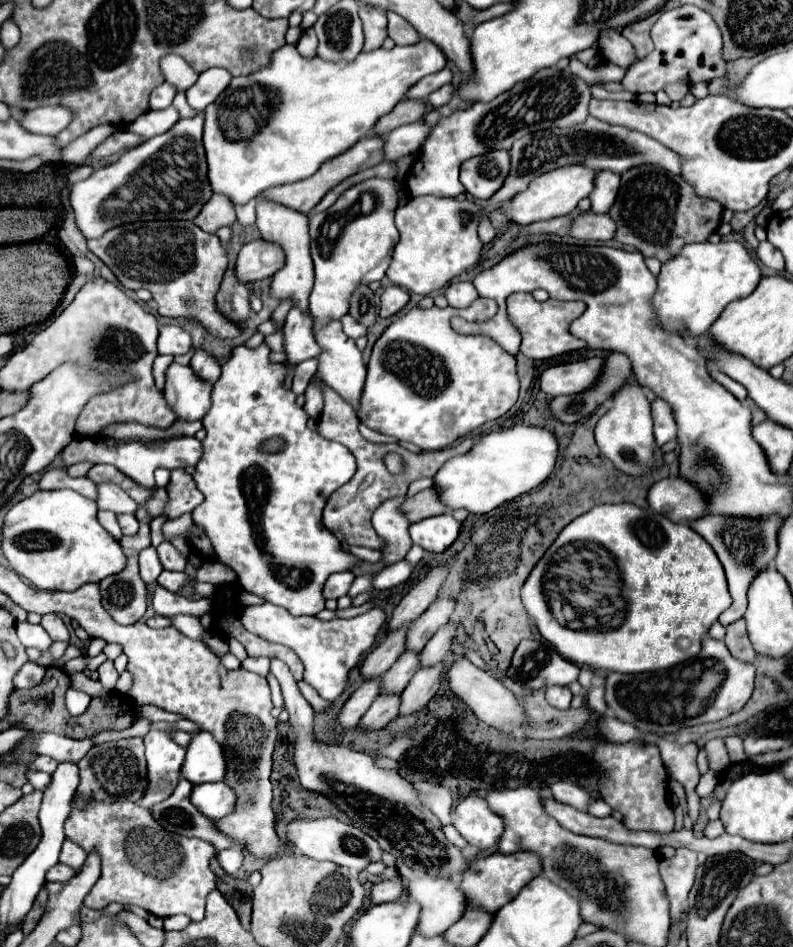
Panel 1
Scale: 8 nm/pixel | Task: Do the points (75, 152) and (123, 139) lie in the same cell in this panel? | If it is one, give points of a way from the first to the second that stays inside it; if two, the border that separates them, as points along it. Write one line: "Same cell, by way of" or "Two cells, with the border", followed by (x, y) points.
Two cells, with the border (84, 165), (87, 156), (99, 144), (102, 144), (107, 138), (115, 135), (115, 132), (118, 131)

